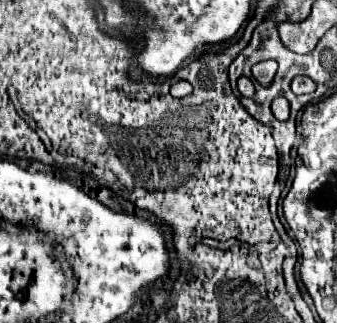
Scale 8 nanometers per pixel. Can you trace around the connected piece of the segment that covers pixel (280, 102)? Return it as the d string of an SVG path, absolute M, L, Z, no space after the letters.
M279 96L279 98L273 100L271 110L273 110L273 114L275 114L277 120L287 120L289 118L289 102L283 96Z

